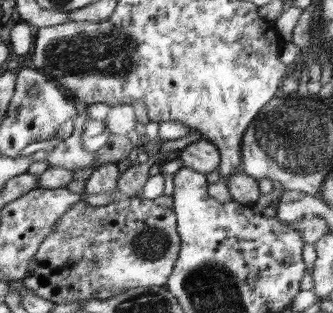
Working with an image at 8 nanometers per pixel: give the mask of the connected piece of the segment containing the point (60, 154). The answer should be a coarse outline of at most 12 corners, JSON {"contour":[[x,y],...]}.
{"contour":[[80,109],[72,135],[48,152],[49,167],[87,168],[94,153],[80,141],[89,118]]}

